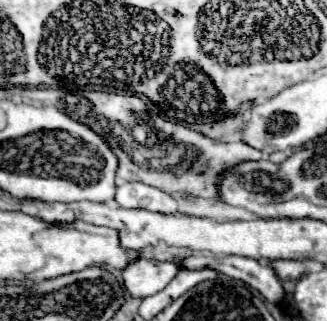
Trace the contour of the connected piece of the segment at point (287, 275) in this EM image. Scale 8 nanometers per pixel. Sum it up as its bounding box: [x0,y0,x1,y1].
[270,261,306,281]

